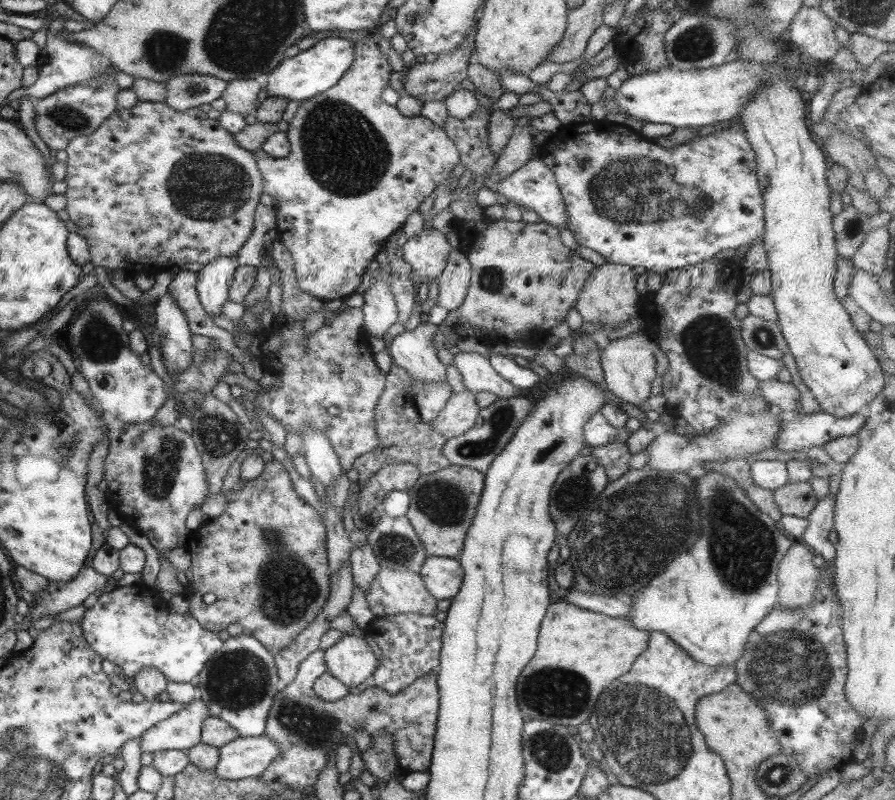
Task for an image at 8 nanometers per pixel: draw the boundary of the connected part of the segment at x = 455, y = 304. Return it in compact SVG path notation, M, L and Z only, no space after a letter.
M457 248L451 252L448 265L439 280L436 304L449 311L455 311L465 299L471 284L471 265L464 249Z

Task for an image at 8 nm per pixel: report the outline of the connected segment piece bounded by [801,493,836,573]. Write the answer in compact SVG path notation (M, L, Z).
M832 493L817 502L817 506L807 516L808 526L801 535L801 542L806 543L816 554L830 563L834 573L835 545L828 540L828 534L834 526L835 499Z

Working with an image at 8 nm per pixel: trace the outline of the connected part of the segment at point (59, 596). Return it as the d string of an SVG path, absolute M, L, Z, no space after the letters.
M86 565L70 582L49 580L44 590L34 592L34 602L29 604L30 611L25 615L25 619L34 621L53 617L59 612L80 606L90 594L104 590L106 580L108 580L107 576Z

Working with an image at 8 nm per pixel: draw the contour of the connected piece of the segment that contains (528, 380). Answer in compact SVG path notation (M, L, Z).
M498 354L491 355L488 360L494 367L494 370L502 377L504 380L513 384L515 388L526 389L536 386L539 381L543 379L530 369L530 367L525 367L519 365L512 357L498 356Z

